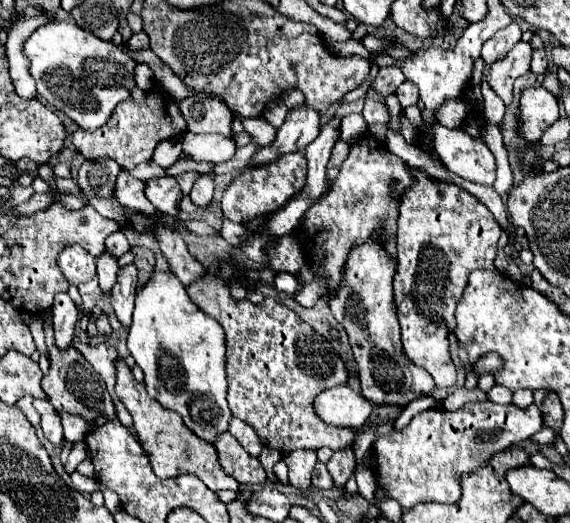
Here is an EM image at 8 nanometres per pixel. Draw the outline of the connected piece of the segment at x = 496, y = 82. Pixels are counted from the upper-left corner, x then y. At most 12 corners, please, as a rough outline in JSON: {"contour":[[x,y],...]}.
{"contour":[[521,40],[489,72],[507,108],[513,80],[529,72],[533,46]]}

